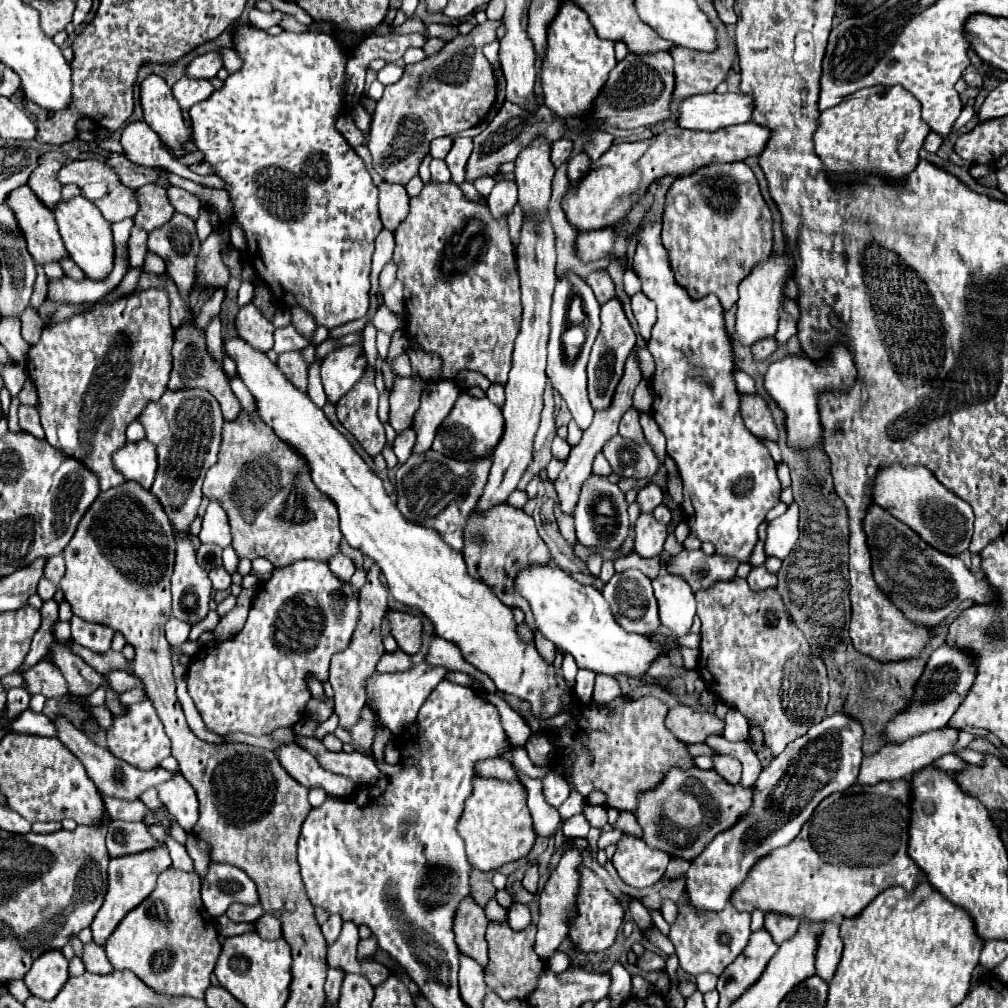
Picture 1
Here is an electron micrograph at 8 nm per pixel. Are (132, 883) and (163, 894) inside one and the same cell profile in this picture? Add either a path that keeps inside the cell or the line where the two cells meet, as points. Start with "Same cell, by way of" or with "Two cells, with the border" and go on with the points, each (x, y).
Two cells, with the border (104, 947), (109, 936), (119, 926), (121, 920), (133, 908), (137, 908), (153, 892), (161, 872), (171, 867)

